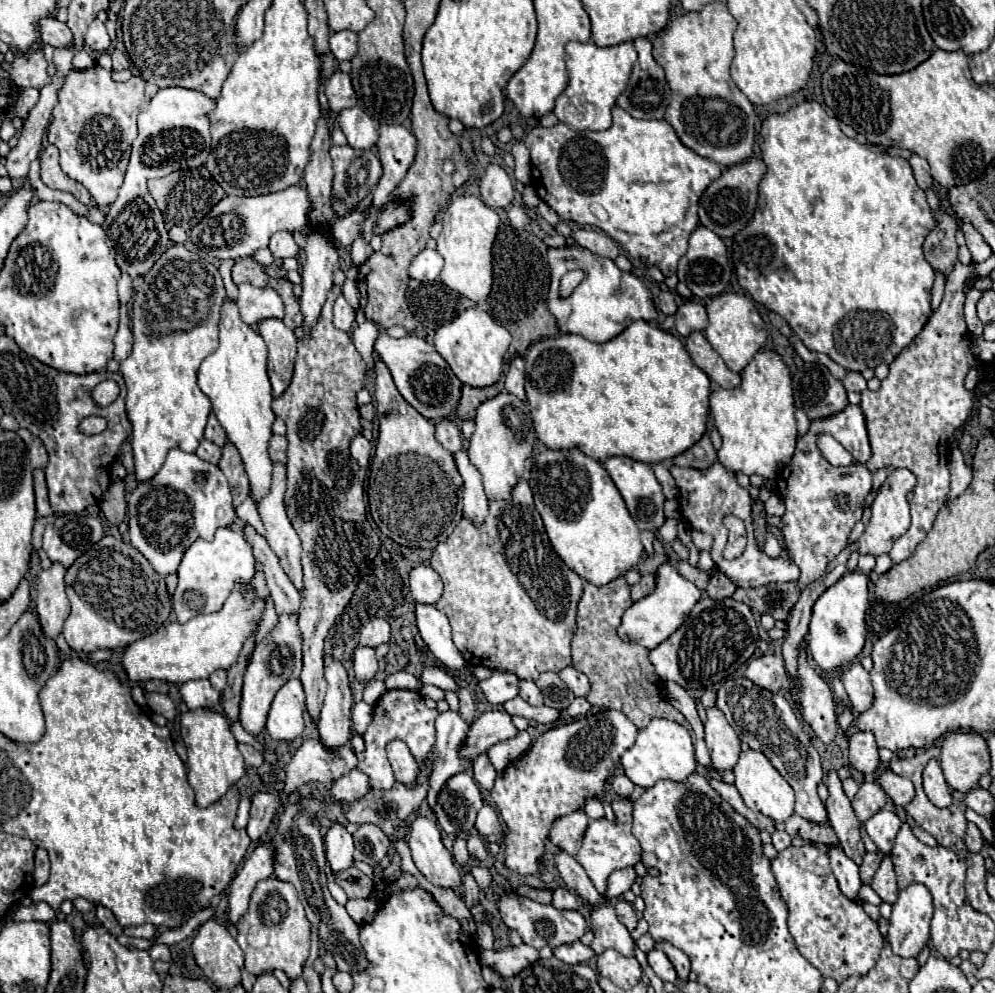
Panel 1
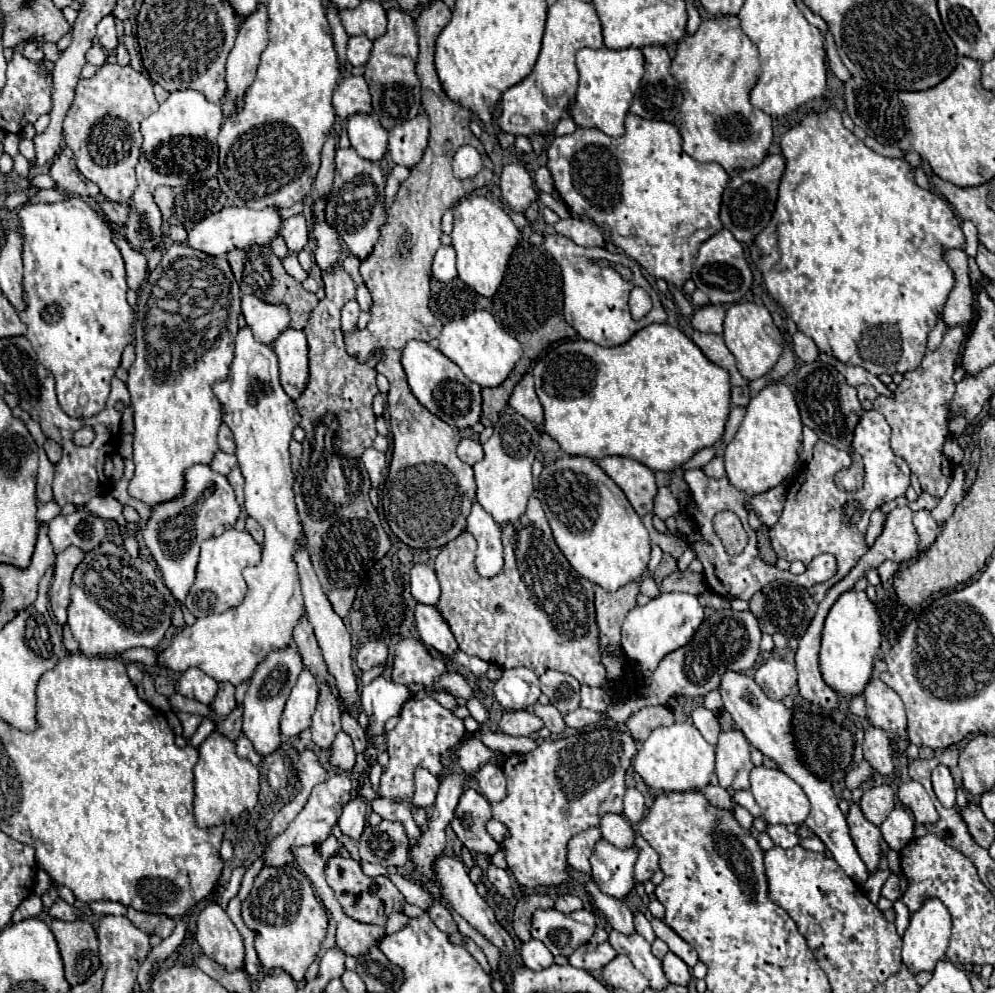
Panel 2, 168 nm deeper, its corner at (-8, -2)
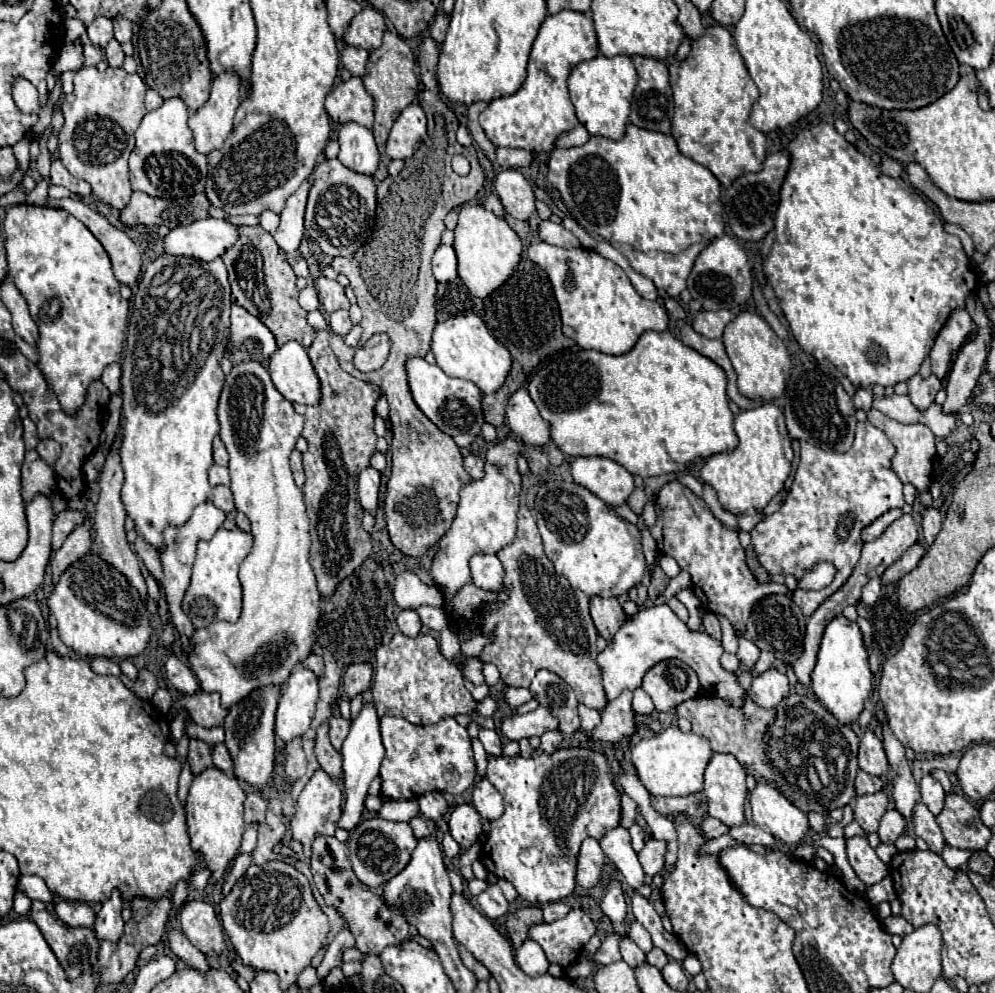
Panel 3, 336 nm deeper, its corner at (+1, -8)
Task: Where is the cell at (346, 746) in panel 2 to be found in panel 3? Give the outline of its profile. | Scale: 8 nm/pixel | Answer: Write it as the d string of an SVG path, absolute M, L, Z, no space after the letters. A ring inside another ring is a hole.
M332 715L330 717L330 721L328 721L328 725L330 725L330 741L332 741L332 745L334 745L334 749L342 749L342 743L344 743L344 739L346 739L346 735L348 735L348 729L350 729L350 721L348 719L344 719L342 715Z

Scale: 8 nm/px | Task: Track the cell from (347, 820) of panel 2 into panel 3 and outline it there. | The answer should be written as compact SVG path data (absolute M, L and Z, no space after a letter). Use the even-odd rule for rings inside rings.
M366 703L362 707L360 715L352 721L350 733L348 733L348 737L344 739L344 745L342 745L342 757L344 757L346 803L344 803L344 811L342 811L338 827L352 831L362 817L362 807L364 807L364 799L368 795L368 787L370 787L372 779L378 775L380 761L384 757L384 745L382 745L382 739L380 739L380 719L378 719L376 707L372 703Z

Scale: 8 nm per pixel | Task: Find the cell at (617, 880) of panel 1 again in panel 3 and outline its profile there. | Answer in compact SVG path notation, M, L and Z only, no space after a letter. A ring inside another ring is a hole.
M650 837L638 859L648 875L658 875L664 869L664 855L666 855L666 841L656 841L654 837Z

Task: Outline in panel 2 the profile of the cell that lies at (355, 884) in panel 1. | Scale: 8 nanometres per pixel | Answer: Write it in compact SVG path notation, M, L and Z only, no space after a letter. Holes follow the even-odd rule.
M331 857L327 861L325 873L327 873L327 883L335 891L335 897L341 903L343 911L355 921L385 925L387 915L393 911L401 911L405 903L399 889L387 877L367 877L361 871L359 863L351 857Z

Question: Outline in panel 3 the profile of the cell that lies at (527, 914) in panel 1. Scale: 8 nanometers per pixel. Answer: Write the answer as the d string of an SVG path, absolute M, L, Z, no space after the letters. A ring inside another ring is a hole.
M570 909L570 913L554 923L540 923L530 929L530 937L540 943L550 963L560 965L562 969L570 967L582 947L596 933L596 927L588 913L582 909Z

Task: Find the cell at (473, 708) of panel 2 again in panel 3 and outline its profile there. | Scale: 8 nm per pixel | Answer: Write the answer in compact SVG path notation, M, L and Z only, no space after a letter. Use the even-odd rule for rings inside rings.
M480 729L480 737L478 737L486 749L488 755L500 755L502 753L502 741L496 735L496 731L492 729Z

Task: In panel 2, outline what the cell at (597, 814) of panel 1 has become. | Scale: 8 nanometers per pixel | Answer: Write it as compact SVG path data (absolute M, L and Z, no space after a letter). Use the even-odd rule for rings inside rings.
M617 813L603 815L601 831L603 831L603 837L615 847L625 849L633 845L633 829L631 829L631 823L623 815L617 815Z

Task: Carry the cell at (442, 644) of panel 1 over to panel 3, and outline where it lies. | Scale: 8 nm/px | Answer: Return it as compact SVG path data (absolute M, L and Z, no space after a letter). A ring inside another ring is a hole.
M400 611L396 617L396 623L398 623L398 629L408 637L416 637L422 629L422 623L416 611Z

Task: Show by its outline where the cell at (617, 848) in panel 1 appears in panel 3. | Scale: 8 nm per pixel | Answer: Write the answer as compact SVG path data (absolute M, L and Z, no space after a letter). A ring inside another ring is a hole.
M612 881L602 903L600 903L602 911L610 917L612 923L624 923L626 921L626 901L624 901L624 893L622 893L622 887L618 885L618 881Z

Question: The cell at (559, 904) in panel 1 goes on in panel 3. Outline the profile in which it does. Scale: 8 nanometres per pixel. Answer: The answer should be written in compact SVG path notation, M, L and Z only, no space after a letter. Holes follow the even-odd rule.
M554 901L554 903L542 905L542 911L544 911L544 921L552 923L556 919L562 919L570 911L570 907L566 903L562 903L562 901Z

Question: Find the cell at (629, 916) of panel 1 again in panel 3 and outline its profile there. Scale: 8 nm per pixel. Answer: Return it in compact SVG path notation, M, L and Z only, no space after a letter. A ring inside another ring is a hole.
M634 921L632 925L630 925L630 931L628 931L628 937L644 951L644 953L648 953L654 945L652 945L652 937L650 937L650 933L642 927L642 925L638 925L638 921Z

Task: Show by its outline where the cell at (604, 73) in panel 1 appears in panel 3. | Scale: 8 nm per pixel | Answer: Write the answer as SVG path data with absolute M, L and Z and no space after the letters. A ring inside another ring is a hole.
M598 55L574 67L568 79L570 99L576 109L578 121L590 131L590 135L602 135L608 139L624 137L628 115L630 115L630 101L632 101L636 83L638 83L638 73L628 55L616 55L616 57Z

